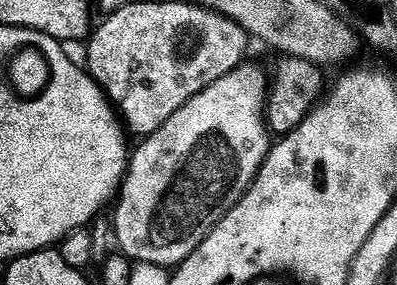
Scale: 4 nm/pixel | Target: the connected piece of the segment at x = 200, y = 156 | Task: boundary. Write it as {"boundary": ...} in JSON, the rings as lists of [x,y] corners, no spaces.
{"boundary":[[[252,61],[243,62],[229,72],[228,75],[222,76],[216,83],[210,84],[203,92],[197,93],[184,105],[164,127],[160,127],[151,137],[145,138],[141,142],[139,149],[133,150],[126,180],[122,183],[122,188],[116,198],[118,210],[112,216],[112,233],[116,238],[117,248],[125,257],[140,265],[160,265],[163,267],[177,267],[203,242],[203,239],[215,228],[220,218],[222,218],[234,205],[238,205],[239,200],[250,190],[251,184],[258,177],[259,171],[266,162],[272,148],[272,134],[269,130],[268,123],[265,119],[265,110],[269,98],[269,78],[263,71]]]}

